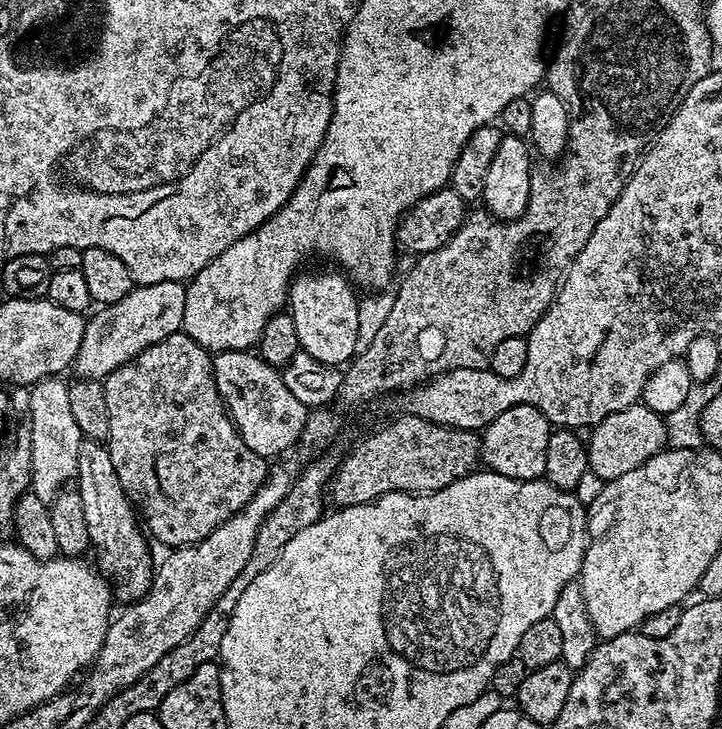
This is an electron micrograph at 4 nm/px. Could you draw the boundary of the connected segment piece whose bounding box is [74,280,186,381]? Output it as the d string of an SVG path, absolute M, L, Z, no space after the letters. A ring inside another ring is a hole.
M167 280L133 286L126 298L103 305L87 317L82 334L82 346L78 346L74 365L75 375L103 381L115 368L130 362L130 358L142 354L142 350L154 346L154 342L162 342L162 338L170 338L170 334L181 331L185 314L185 281Z

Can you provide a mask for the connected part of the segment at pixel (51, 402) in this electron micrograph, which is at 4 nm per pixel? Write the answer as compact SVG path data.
M48 376L30 388L30 466L33 492L42 502L51 505L59 492L76 479L78 450L86 437L80 433L74 413L70 411L68 384L60 376Z

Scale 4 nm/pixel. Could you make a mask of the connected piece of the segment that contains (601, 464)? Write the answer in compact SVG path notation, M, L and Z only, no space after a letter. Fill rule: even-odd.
M637 402L626 410L610 414L596 424L589 433L587 458L591 475L608 483L620 478L629 470L637 469L644 461L660 452L667 443L666 424L663 415L650 410L643 402Z

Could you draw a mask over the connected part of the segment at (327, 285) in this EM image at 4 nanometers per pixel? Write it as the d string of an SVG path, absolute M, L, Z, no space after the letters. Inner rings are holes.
M340 270L332 271L336 272L297 275L288 291L287 307L298 334L299 351L310 354L310 358L318 358L323 364L344 366L356 355L361 343L360 304L356 301L357 289L347 275Z

